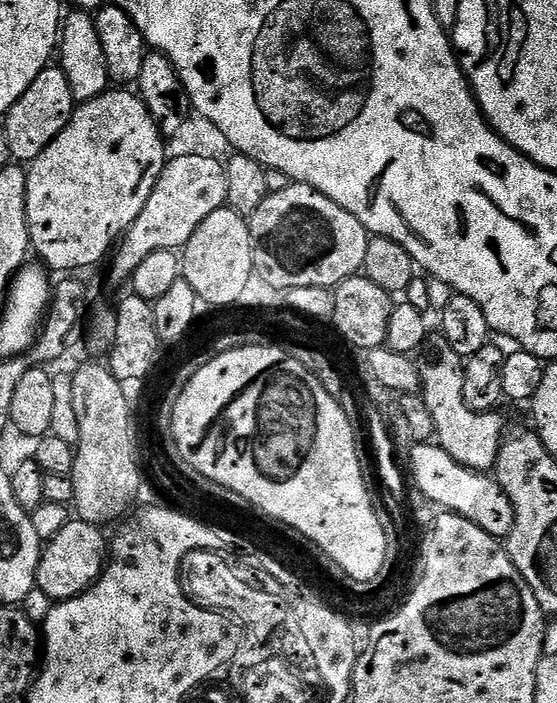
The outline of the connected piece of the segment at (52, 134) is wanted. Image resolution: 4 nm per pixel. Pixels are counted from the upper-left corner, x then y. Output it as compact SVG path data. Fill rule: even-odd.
M58 66L44 68L42 74L34 78L30 90L26 90L26 94L22 94L18 102L14 102L3 121L4 132L8 135L8 148L16 159L13 161L31 162L38 159L42 150L46 150L46 146L50 146L50 142L54 142L54 138L62 134L62 130L70 122L73 111L74 101L70 82L64 71Z

